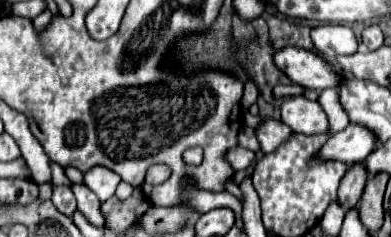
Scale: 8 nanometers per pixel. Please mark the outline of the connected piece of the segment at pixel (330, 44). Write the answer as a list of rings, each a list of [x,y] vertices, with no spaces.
[[[326,24],[312,28],[312,42],[314,48],[324,52],[330,60],[338,54],[354,54],[358,48],[358,40],[354,32],[348,26],[338,26],[338,24]]]

